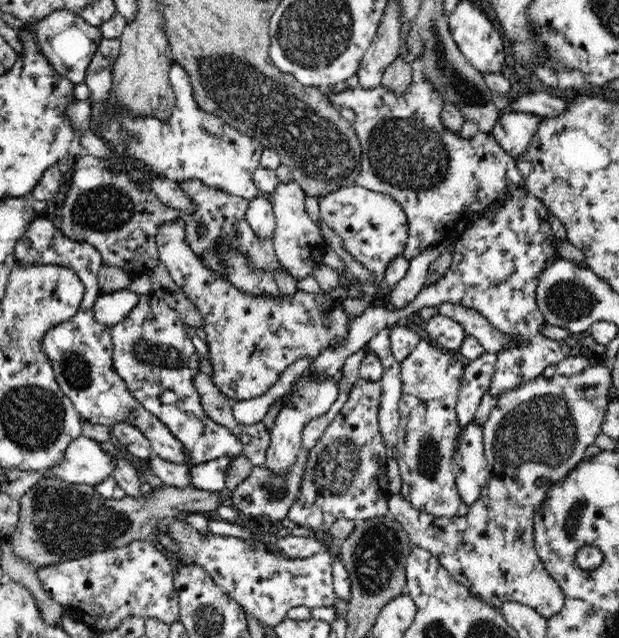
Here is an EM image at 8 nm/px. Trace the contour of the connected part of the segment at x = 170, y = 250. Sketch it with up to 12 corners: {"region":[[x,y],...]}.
{"region":[[159,227],[160,261],[201,313],[214,387],[265,395],[346,342],[325,291],[247,294]]}

